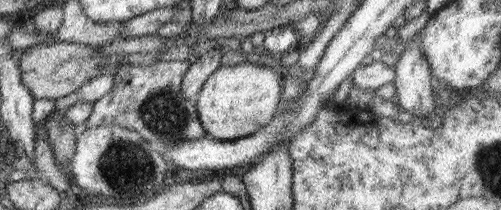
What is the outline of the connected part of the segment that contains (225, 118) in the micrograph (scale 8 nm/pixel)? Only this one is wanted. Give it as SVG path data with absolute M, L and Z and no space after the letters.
M251 61L221 66L203 84L195 101L199 122L207 135L231 141L262 131L278 113L284 71Z

